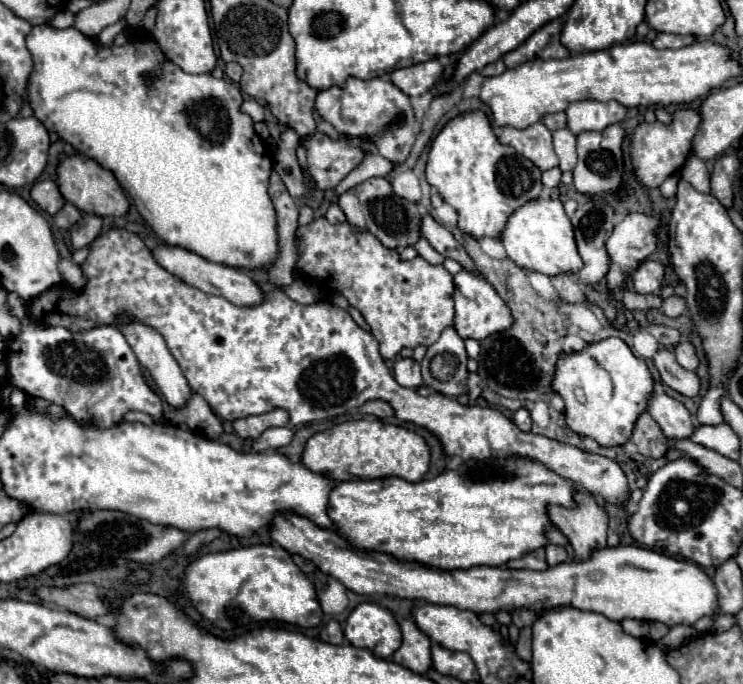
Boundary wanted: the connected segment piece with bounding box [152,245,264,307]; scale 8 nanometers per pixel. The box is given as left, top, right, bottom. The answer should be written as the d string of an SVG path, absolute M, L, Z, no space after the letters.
M158 245L152 249L154 259L158 261L158 265L162 265L166 271L170 271L174 277L186 281L188 285L194 285L196 289L202 289L204 293L212 293L212 295L220 295L228 301L232 301L234 305L258 305L262 303L264 295L258 289L258 285L240 269L234 267L226 267L226 265L218 265L218 263L210 263L206 259L202 259L200 255L194 255L182 247L170 247L170 245Z

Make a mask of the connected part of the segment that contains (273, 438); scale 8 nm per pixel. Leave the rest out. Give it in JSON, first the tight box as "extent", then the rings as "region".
{"extent":[252,427,294,451],"region":[[[272,427],[266,429],[254,443],[252,449],[254,451],[270,451],[270,449],[280,449],[284,445],[288,445],[294,437],[294,429],[292,427]]]}

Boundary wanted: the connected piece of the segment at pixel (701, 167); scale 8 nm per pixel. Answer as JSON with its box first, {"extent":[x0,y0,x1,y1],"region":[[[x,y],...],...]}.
{"extent":[680,155,710,193],"region":[[[688,155],[688,159],[684,161],[680,175],[684,181],[688,181],[696,191],[700,193],[710,193],[710,175],[706,171],[706,165],[702,159],[698,159],[696,155]]]}

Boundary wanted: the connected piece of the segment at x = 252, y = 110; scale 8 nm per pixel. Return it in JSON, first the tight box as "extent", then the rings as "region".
{"extent":[242,99,264,121],"region":[[[248,99],[248,101],[242,103],[242,113],[250,115],[252,121],[262,121],[264,119],[264,107],[254,99]]]}

